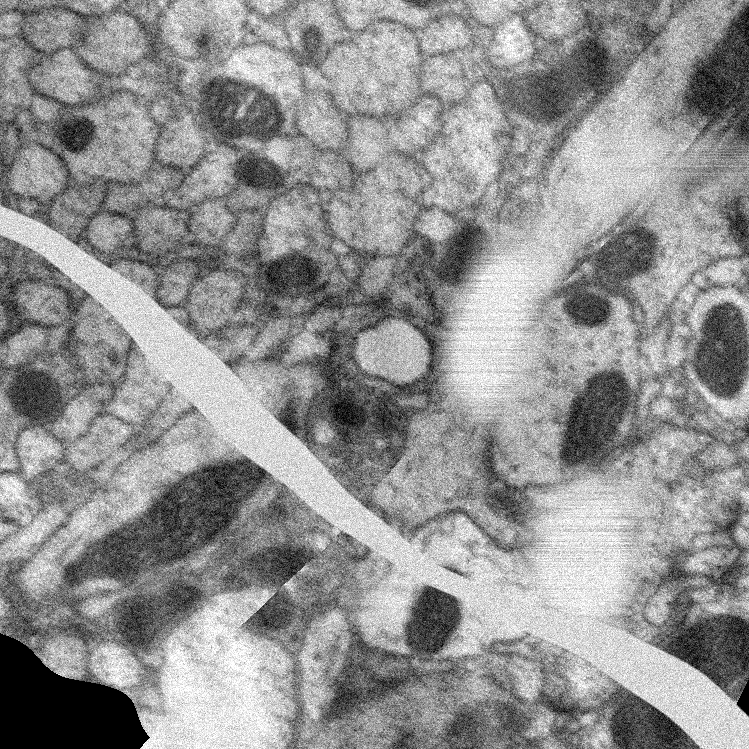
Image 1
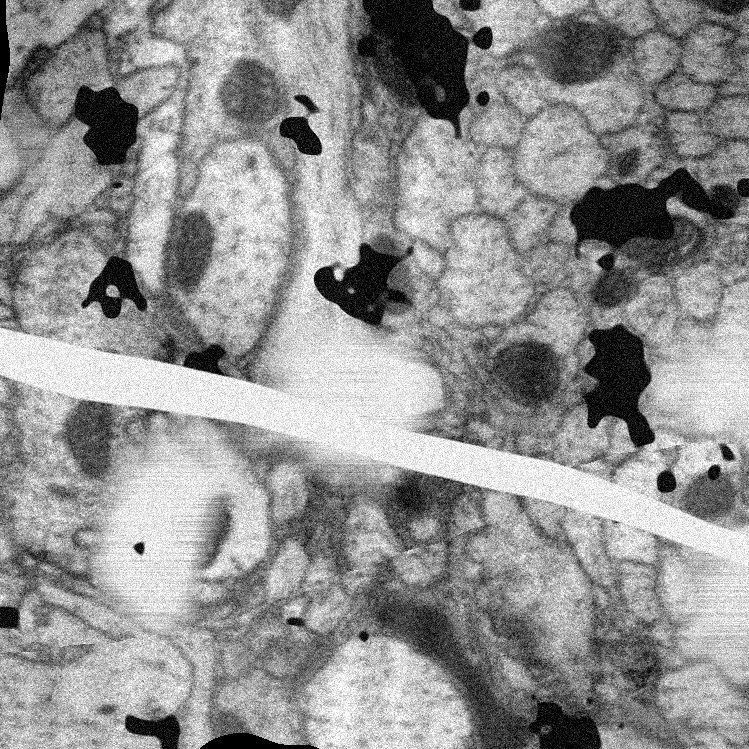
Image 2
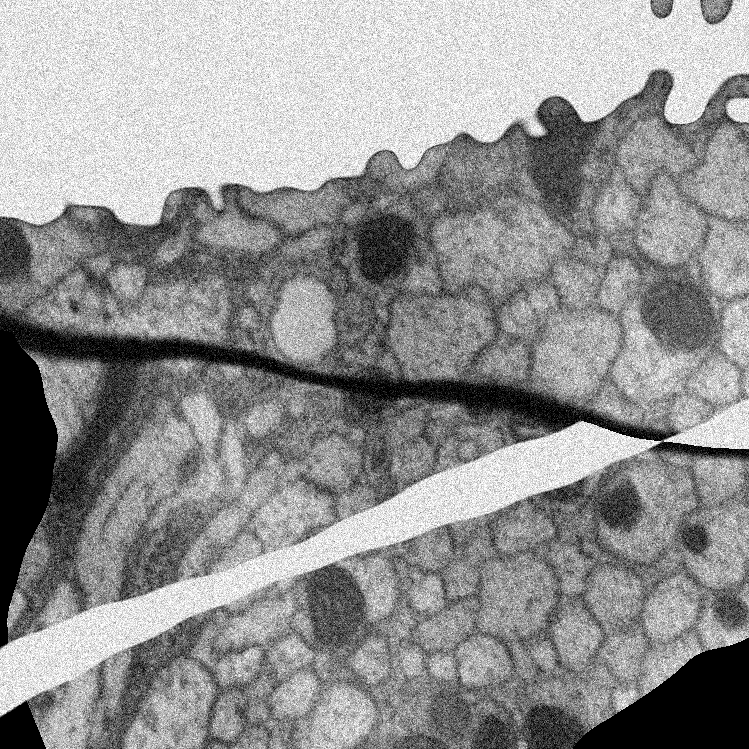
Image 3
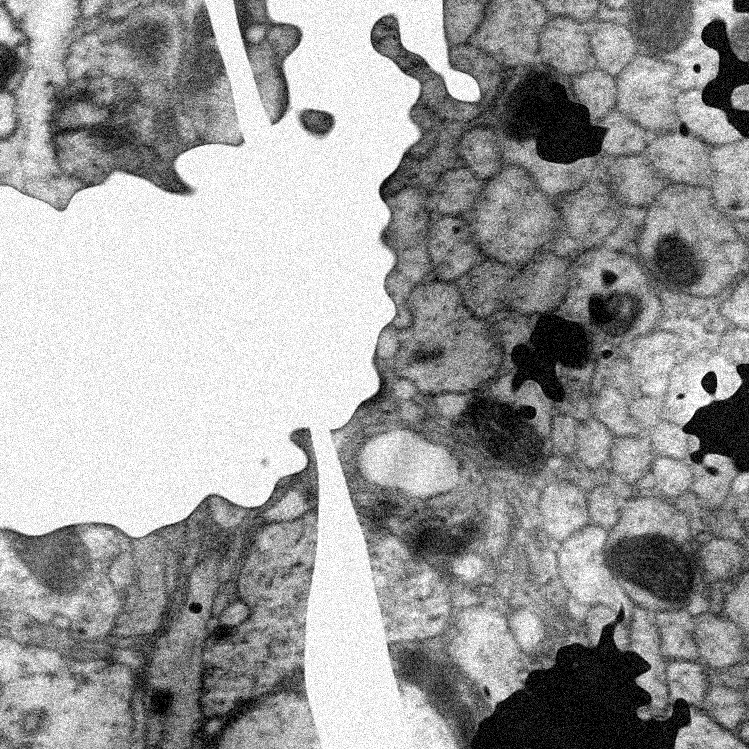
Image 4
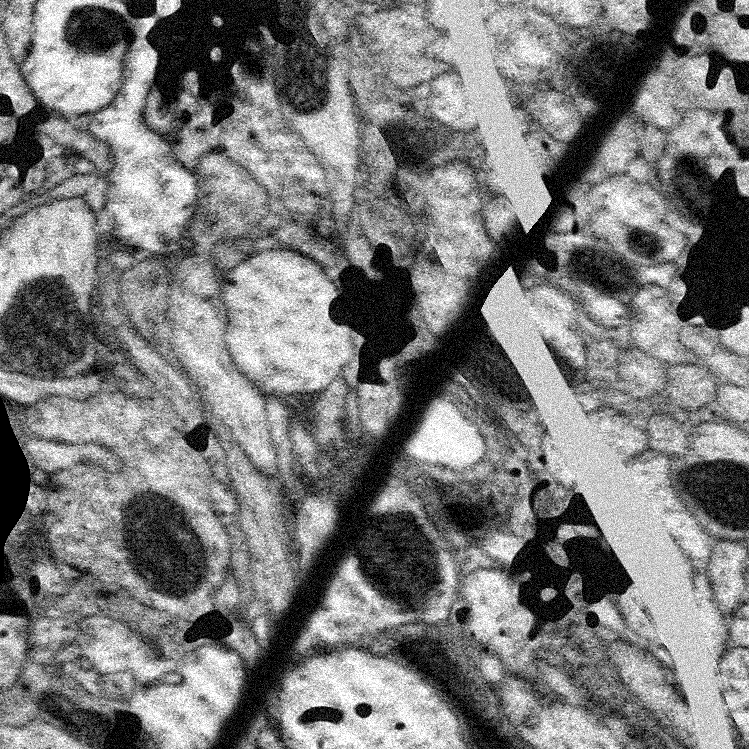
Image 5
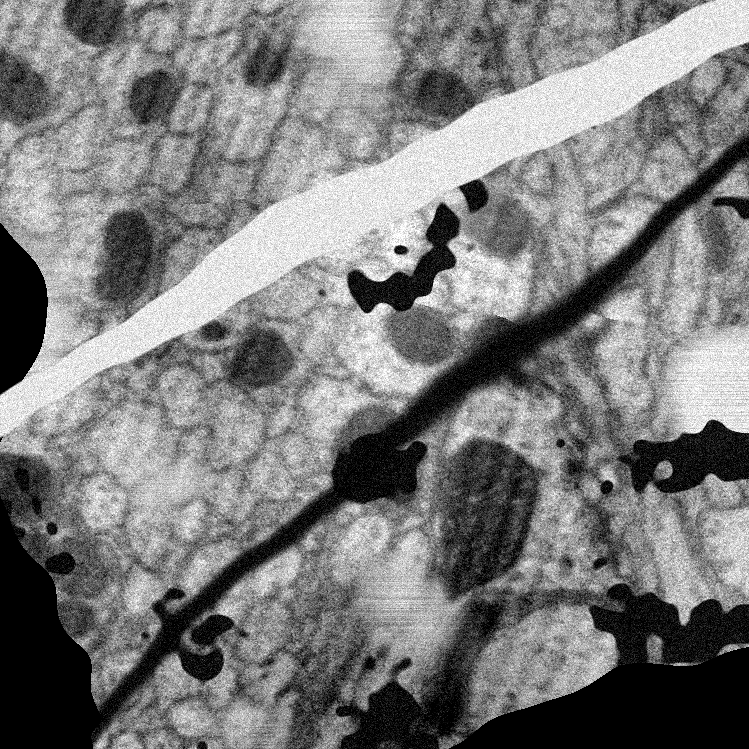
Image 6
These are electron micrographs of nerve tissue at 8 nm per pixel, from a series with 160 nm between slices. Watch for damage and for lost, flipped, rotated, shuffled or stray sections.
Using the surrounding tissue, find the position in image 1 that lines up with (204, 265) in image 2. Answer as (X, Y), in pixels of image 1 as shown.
(580, 402)

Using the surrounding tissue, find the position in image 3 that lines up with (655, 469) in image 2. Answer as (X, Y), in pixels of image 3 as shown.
(322, 509)

